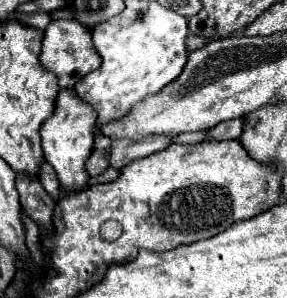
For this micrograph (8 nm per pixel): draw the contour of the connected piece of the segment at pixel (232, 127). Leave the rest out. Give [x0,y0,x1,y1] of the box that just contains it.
[206,119,242,139]

